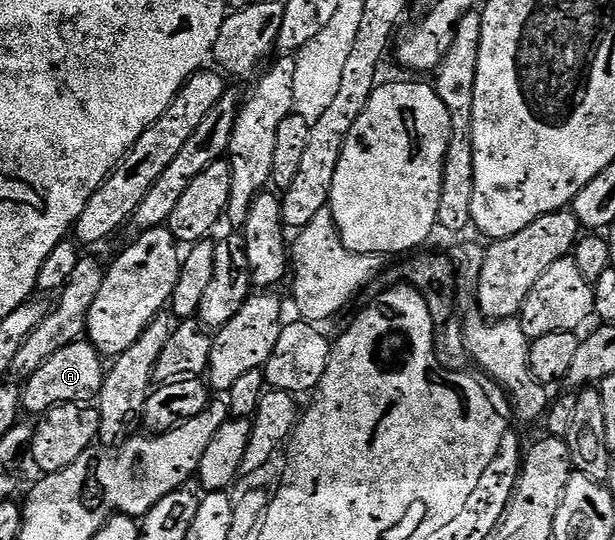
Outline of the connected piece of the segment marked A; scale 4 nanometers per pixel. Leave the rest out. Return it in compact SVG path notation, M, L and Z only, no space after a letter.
M81 340L74 344L66 344L34 376L30 376L22 386L22 406L25 411L28 410L35 416L43 416L48 410L53 410L55 406L61 406L67 402L87 403L99 395L104 375L106 373L105 359L94 349L92 343L87 340Z

